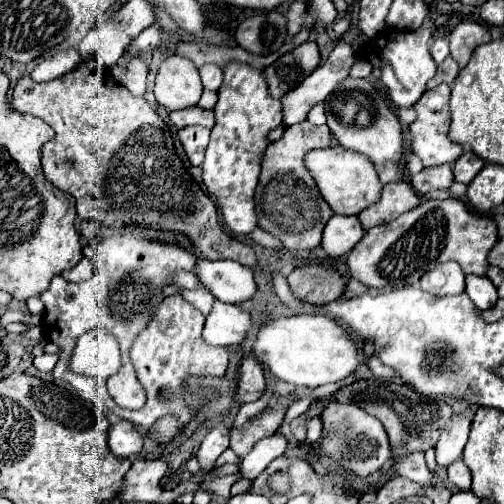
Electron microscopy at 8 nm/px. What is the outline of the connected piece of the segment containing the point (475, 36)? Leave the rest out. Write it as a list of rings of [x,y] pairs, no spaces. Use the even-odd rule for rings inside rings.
[[[464,21],[460,25],[454,27],[454,31],[450,33],[450,57],[460,65],[460,67],[466,67],[472,51],[482,45],[482,43],[488,43],[492,41],[490,37],[490,31],[486,24]]]

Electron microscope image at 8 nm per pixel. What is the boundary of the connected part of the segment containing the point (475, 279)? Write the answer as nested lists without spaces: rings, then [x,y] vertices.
[[[466,275],[466,293],[480,311],[494,307],[498,301],[496,287],[492,285],[492,281],[488,277]]]

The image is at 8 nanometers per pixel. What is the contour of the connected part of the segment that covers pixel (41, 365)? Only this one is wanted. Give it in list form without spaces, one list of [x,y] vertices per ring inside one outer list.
[[[43,353],[41,356],[34,357],[33,365],[42,372],[51,372],[58,359],[59,356],[56,354]]]

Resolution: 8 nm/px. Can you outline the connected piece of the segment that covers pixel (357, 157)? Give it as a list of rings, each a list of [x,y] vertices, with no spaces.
[[[340,145],[326,149],[312,149],[304,157],[304,163],[308,165],[308,171],[312,173],[318,191],[322,193],[322,197],[326,199],[326,203],[334,213],[358,215],[362,209],[370,207],[380,199],[382,183],[378,181],[376,167],[370,163],[370,159],[366,159],[360,153],[348,151]]]

